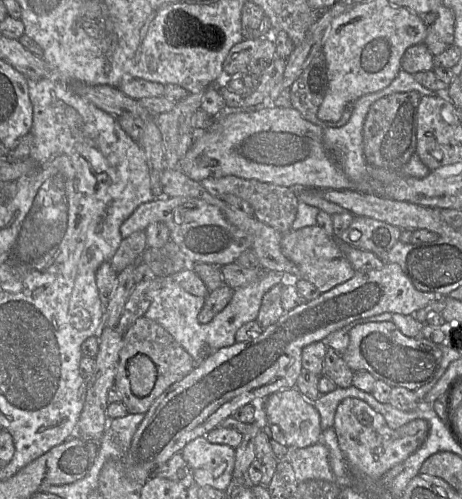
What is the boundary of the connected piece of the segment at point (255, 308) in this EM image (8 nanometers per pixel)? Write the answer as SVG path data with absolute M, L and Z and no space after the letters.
M261 270L261 277L245 287L235 289L230 303L207 324L201 324L198 320L206 297L192 295L177 283L167 284L154 294L145 316L166 329L196 363L201 362L200 350L203 344L208 344L213 351L233 345L238 329L247 322L257 320L264 294L282 282L283 273Z

